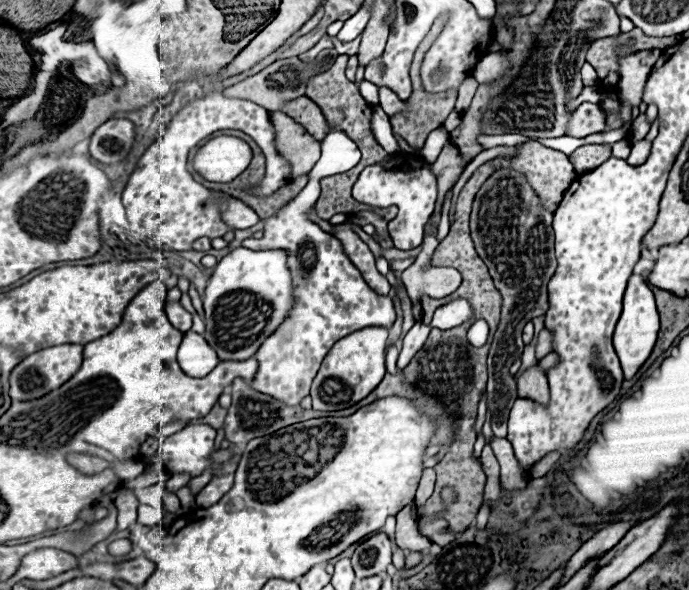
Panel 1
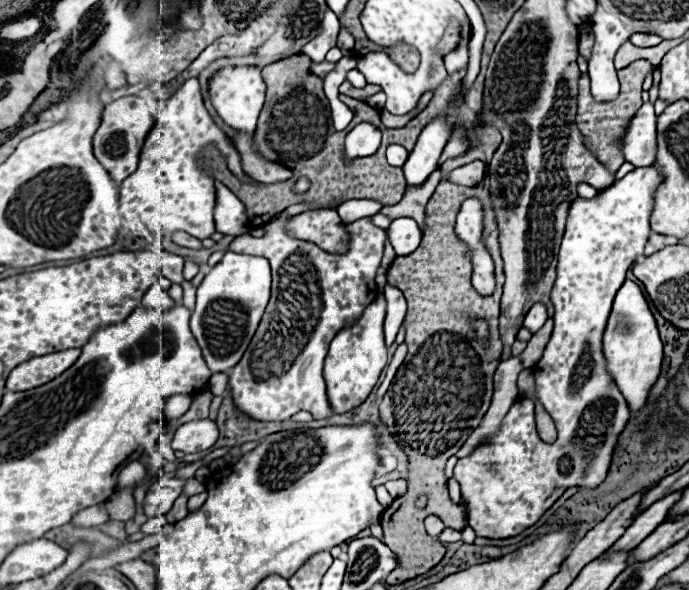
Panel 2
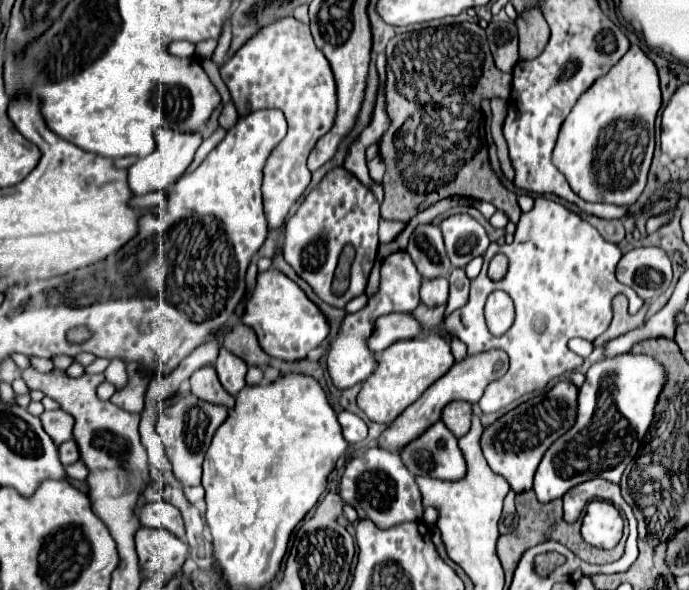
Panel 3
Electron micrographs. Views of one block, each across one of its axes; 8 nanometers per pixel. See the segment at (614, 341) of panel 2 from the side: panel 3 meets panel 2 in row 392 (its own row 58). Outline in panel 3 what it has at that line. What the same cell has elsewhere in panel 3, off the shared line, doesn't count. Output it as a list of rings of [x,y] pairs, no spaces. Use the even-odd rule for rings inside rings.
[[[632,46],[620,64],[592,84],[576,102],[560,128],[554,164],[568,178],[572,190],[588,202],[632,206],[646,186],[654,152],[654,120],[662,96],[654,62]]]

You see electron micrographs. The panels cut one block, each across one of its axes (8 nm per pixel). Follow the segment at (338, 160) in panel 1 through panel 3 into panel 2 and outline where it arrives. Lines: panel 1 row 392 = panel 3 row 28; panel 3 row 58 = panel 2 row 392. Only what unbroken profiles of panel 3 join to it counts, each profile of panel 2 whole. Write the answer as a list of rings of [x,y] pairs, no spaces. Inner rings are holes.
[[[360,218],[356,222],[346,224],[346,232],[348,232],[346,254],[330,254],[312,242],[294,240],[286,236],[282,222],[278,220],[270,220],[266,224],[266,230],[268,234],[264,238],[256,238],[249,233],[240,234],[230,244],[232,252],[256,254],[268,258],[272,268],[272,296],[242,360],[228,370],[228,390],[232,394],[236,408],[240,408],[240,412],[248,412],[252,420],[282,422],[302,410],[310,412],[314,420],[324,420],[334,414],[326,396],[326,382],[322,376],[328,344],[332,342],[332,338],[340,328],[354,322],[356,316],[360,318],[364,308],[376,300],[374,276],[376,270],[380,268],[386,230],[374,226],[370,218]]]

